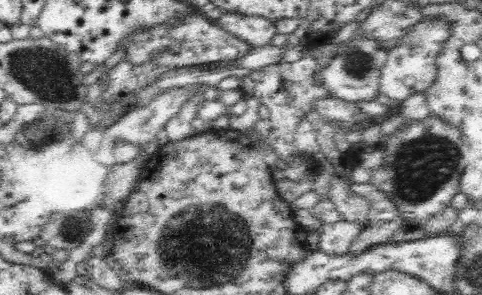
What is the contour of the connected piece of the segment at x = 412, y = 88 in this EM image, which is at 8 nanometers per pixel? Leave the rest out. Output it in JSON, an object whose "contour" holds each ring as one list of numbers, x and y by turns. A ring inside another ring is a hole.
{"contour":[[424,19,408,29,396,47,387,50,387,58,383,64,379,79,379,91,397,102,428,89,436,77,436,57,443,46,443,41,450,35,449,23,443,19]]}

